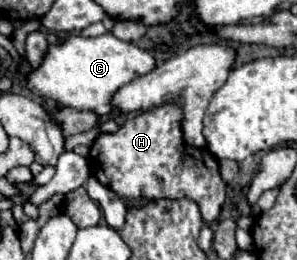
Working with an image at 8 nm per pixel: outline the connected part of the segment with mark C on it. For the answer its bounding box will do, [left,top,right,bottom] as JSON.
[27,32,155,116]

